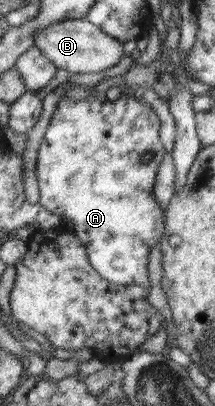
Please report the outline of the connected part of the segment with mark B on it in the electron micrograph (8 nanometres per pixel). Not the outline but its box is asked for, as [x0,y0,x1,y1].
[33,18,124,74]

